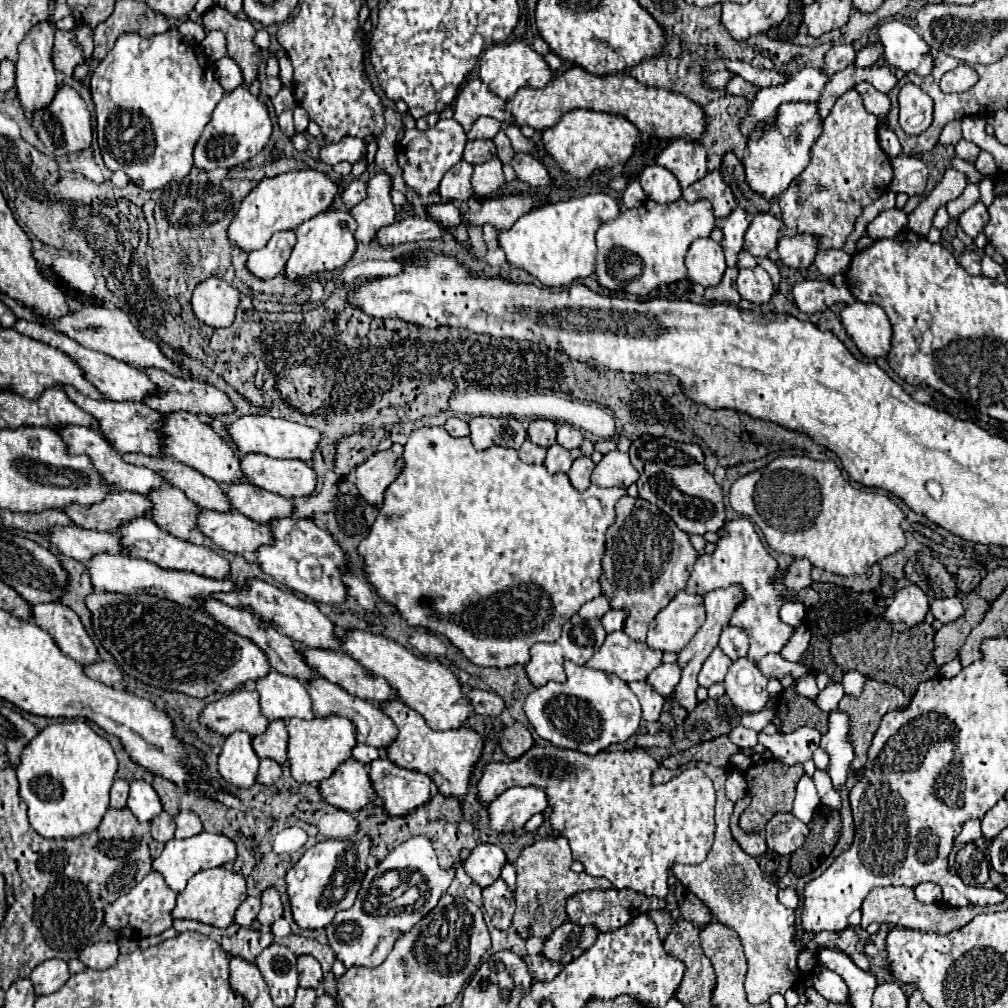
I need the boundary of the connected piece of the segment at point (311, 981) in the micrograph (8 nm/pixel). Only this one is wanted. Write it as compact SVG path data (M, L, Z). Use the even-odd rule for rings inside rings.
M300 956L298 958L298 974L302 988L320 988L322 986L322 968L314 956Z

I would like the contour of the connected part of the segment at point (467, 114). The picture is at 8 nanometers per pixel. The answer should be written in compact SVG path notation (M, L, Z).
M470 78L454 104L454 120L458 120L462 124L462 128L468 132L470 126L474 124L476 118L480 116L492 116L500 122L512 124L512 116L508 112L504 112L506 102L502 98L498 98L488 84L484 84L480 78Z

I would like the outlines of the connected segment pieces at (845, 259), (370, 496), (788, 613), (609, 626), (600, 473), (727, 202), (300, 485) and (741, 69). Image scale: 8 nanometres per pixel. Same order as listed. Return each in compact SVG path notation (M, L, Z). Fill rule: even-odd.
M828 248L828 250L824 250L824 252L818 252L818 254L816 254L814 264L816 264L816 268L818 268L818 272L820 272L822 276L832 278L834 274L844 272L844 270L848 268L850 260L852 260L852 256L850 256L850 254L846 254L844 250Z
M394 444L384 452L372 454L366 462L356 468L356 486L370 504L382 504L386 488L396 480L402 470L402 466L398 464L402 452L404 446Z
M790 602L780 608L780 620L790 626L802 626L806 616L806 606L800 602Z
M610 610L602 616L602 624L606 628L606 632L614 632L614 630L622 630L624 628L624 620L628 618L628 612L624 610Z
M614 450L604 454L604 458L596 464L592 472L592 484L612 488L612 486L622 486L628 488L638 480L638 472L632 466L630 458L626 452Z
M720 170L708 172L702 180L698 180L696 184L692 184L690 188L686 188L686 190L682 192L682 198L684 198L686 202L696 202L696 200L700 200L700 198L710 200L712 206L714 206L716 218L728 216L728 214L734 210L734 206L736 206L732 188L724 182Z
M246 454L242 456L242 472L252 484L286 498L310 496L316 488L316 472L302 460L276 460L264 454Z
M722 60L722 62L724 62L724 66L730 72L742 76L744 80L748 80L750 84L760 86L760 88L782 84L786 80L786 76L780 74L780 72L774 72L774 70L758 70L758 68L752 68L750 64L746 64L746 62L738 62L738 60Z

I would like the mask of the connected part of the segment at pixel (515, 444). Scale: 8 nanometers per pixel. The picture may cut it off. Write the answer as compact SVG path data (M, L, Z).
M478 416L470 420L470 438L476 450L488 450L490 446L506 446L518 450L526 440L526 424L512 416Z

